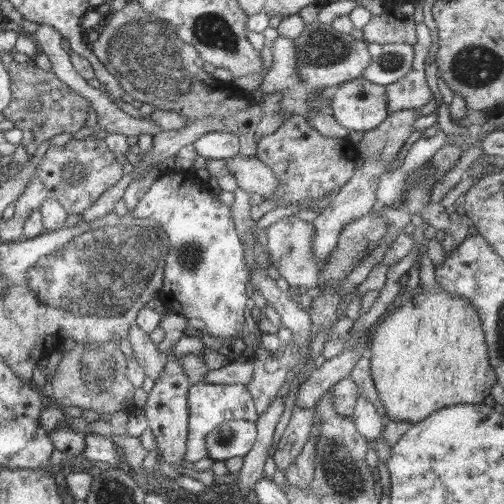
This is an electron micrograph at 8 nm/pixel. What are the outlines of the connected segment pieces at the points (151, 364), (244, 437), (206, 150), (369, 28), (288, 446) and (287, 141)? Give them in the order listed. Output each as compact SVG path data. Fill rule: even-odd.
M136 323L130 328L128 340L145 375L154 382L158 381L158 377L162 375L166 367L168 354L160 352L150 336L144 333Z
M231 420L220 423L208 436L207 458L212 461L228 461L245 455L254 448L259 438L257 424L249 420Z
M209 132L193 142L198 156L208 159L224 159L239 154L238 135L230 132Z
M398 8L372 17L363 28L364 41L376 44L408 43L417 41L417 24Z
M298 406L293 408L284 435L278 442L278 449L273 456L276 468L286 471L296 461L296 457L302 453L304 445L308 443L314 419L315 412L313 409Z
M303 115L290 116L276 132L260 137L257 157L275 172L279 180L278 198L282 198L282 202L294 200L294 203L304 198L316 199L329 192L334 196L350 180L362 160L354 142L324 136L310 126Z

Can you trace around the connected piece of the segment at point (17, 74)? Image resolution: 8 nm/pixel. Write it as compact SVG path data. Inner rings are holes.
M29 59L25 63L12 61L9 66L12 77L13 98L4 116L23 132L21 144L25 146L30 157L45 140L52 139L56 134L78 132L88 120L89 104L87 100L64 84L51 70L41 69ZM32 101L40 101L42 109L32 111Z

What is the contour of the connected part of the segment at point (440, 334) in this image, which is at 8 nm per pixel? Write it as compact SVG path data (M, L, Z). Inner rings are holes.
M417 287L400 298L395 310L382 316L373 328L368 354L371 376L390 421L416 423L444 407L480 404L497 383L497 370L489 360L489 346L478 309L466 298L450 297L441 287L436 291L426 294Z

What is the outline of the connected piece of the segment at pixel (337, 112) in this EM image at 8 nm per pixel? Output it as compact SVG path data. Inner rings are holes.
M363 76L328 92L332 116L349 131L372 131L388 118L388 97L382 85Z

